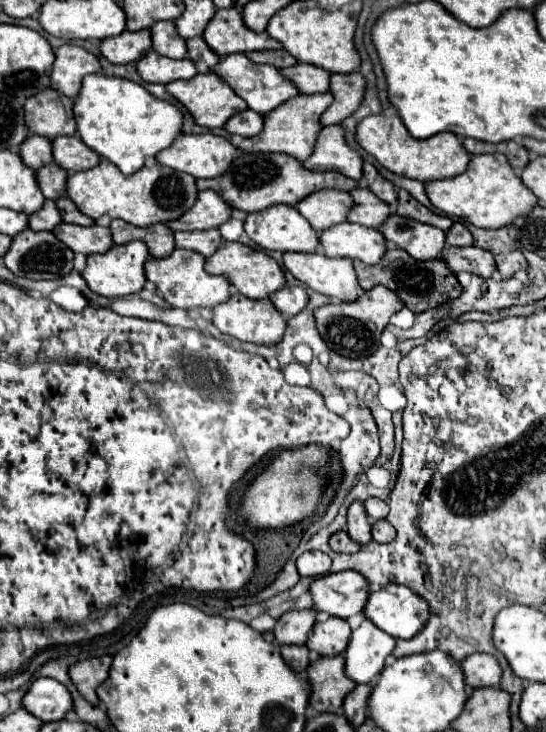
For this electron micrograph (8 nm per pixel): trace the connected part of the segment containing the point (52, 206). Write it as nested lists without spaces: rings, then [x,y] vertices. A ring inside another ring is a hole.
[[[44,201],[42,209],[28,215],[28,227],[34,229],[34,231],[52,231],[58,223],[60,223],[60,213],[56,209],[56,203],[54,201]]]

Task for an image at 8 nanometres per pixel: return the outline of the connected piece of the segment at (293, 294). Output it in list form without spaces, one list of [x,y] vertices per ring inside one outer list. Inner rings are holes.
[[[286,285],[286,287],[282,287],[280,291],[272,293],[272,295],[270,295],[270,301],[272,301],[272,305],[274,305],[284,317],[294,317],[294,315],[298,315],[298,313],[304,309],[304,305],[306,305],[306,301],[308,301],[308,295],[306,295],[306,291],[304,291],[302,287]]]

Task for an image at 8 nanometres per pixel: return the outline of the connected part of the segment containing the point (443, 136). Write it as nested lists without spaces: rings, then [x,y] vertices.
[[[380,113],[380,115],[364,117],[362,121],[358,121],[356,141],[366,153],[370,153],[388,171],[408,177],[408,179],[418,179],[422,183],[432,181],[432,179],[456,177],[456,175],[464,173],[470,163],[470,155],[460,145],[458,137],[454,133],[438,133],[430,139],[418,141],[406,131],[406,127],[402,125],[402,119],[398,115],[388,117],[388,115]]]

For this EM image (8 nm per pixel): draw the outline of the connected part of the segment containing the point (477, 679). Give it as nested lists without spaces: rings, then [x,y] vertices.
[[[474,653],[466,657],[460,665],[470,687],[496,687],[500,683],[502,667],[494,655]]]

